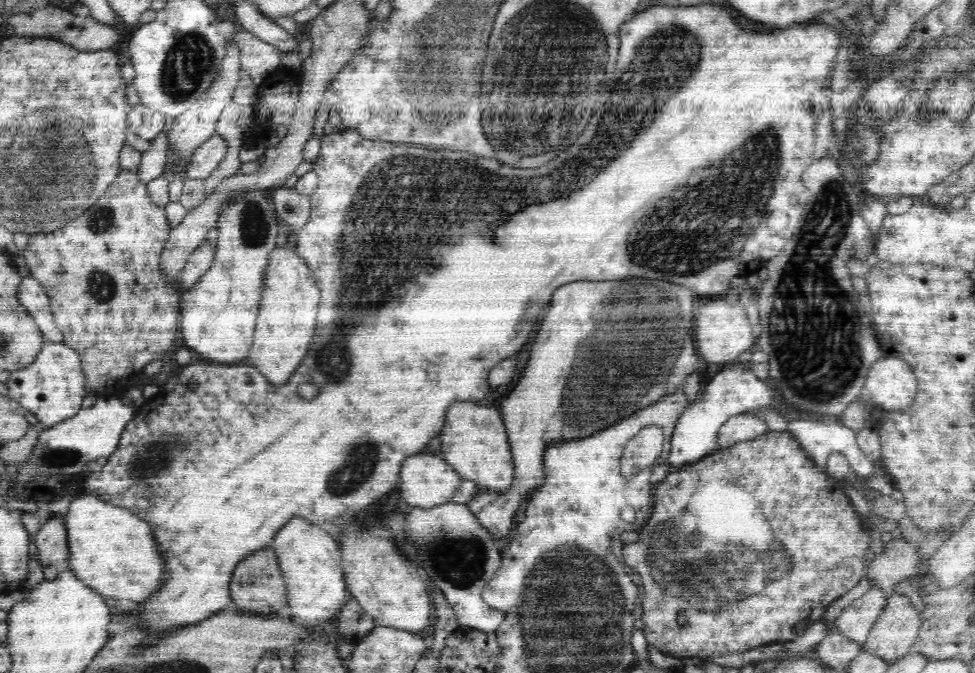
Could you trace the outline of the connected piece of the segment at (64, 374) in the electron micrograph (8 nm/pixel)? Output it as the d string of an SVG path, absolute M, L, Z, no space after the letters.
M44 341L34 362L11 372L7 385L8 398L34 414L45 428L73 417L82 408L84 397L89 394L85 389L80 356L75 350L58 341Z

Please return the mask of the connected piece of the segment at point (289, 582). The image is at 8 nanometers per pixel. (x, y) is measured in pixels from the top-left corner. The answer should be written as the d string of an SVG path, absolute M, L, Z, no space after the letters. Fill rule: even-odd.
M294 517L278 530L272 546L285 580L287 606L293 619L304 626L334 621L350 597L341 569L339 543L317 525L302 517Z

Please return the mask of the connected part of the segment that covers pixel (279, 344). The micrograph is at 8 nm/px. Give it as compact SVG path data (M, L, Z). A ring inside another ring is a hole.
M292 239L282 248L272 250L263 280L262 306L258 312L254 346L248 354L248 362L254 364L272 384L288 382L306 356L306 348L314 336L320 290L312 288L314 280L310 278L310 267L296 254Z

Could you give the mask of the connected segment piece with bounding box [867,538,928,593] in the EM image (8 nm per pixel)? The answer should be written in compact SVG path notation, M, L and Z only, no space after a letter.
M892 539L889 541L883 551L870 564L867 569L867 580L872 587L878 587L887 593L898 584L898 582L906 581L914 575L923 574L928 560L920 559L918 549L912 543L904 539Z

